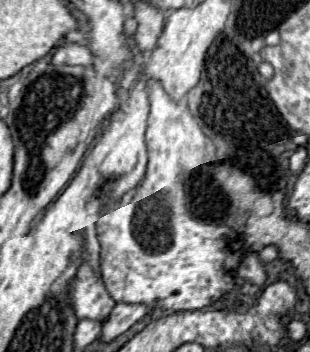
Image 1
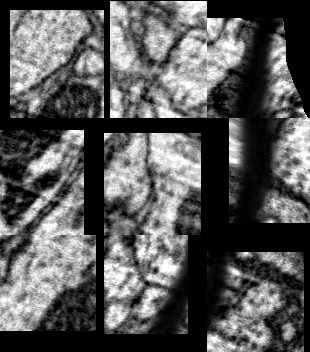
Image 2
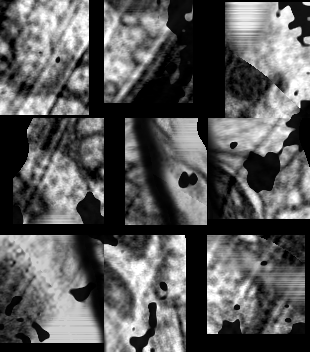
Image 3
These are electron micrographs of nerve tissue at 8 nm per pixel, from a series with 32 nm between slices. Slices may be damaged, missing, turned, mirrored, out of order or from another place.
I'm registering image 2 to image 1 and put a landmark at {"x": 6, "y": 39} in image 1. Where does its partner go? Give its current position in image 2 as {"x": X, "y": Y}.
{"x": 30, "y": 45}

